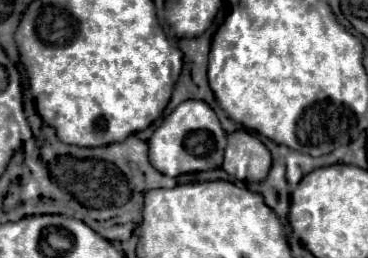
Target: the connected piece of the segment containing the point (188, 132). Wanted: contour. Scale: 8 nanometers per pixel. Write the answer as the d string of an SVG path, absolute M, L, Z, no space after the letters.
M184 101L180 103L168 117L164 117L162 125L152 133L150 141L150 163L164 175L178 177L182 173L208 171L222 165L224 147L226 147L226 131L220 127L216 113L204 101Z

